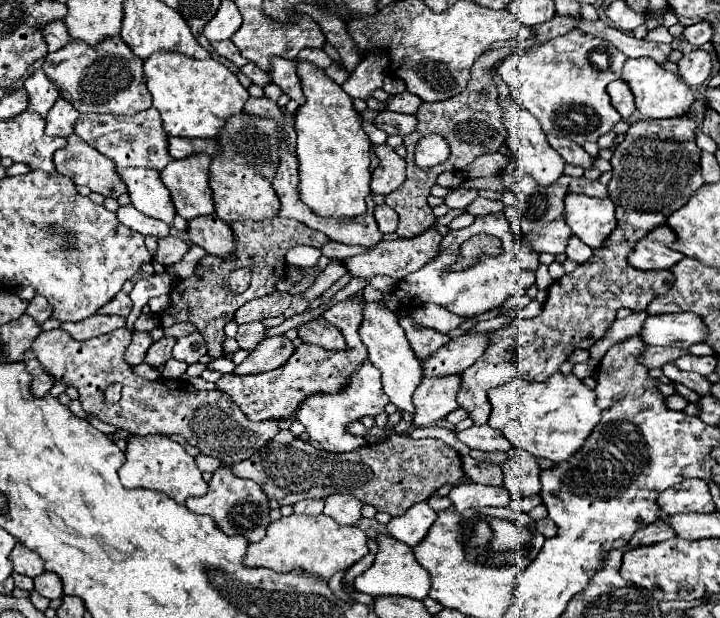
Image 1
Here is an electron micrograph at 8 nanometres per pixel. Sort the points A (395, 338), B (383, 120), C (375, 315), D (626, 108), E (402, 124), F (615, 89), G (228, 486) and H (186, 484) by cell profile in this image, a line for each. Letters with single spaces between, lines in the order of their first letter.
A C
B E
D F
G
H

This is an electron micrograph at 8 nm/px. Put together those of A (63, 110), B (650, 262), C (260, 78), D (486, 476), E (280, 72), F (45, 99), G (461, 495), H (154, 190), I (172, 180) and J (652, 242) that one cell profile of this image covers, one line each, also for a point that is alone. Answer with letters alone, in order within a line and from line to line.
A
B J
C
D
E
F
G
H
I

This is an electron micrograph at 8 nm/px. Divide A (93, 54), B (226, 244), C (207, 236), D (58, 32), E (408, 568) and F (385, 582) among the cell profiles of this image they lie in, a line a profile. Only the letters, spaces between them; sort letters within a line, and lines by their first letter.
A
B C
D
E F

